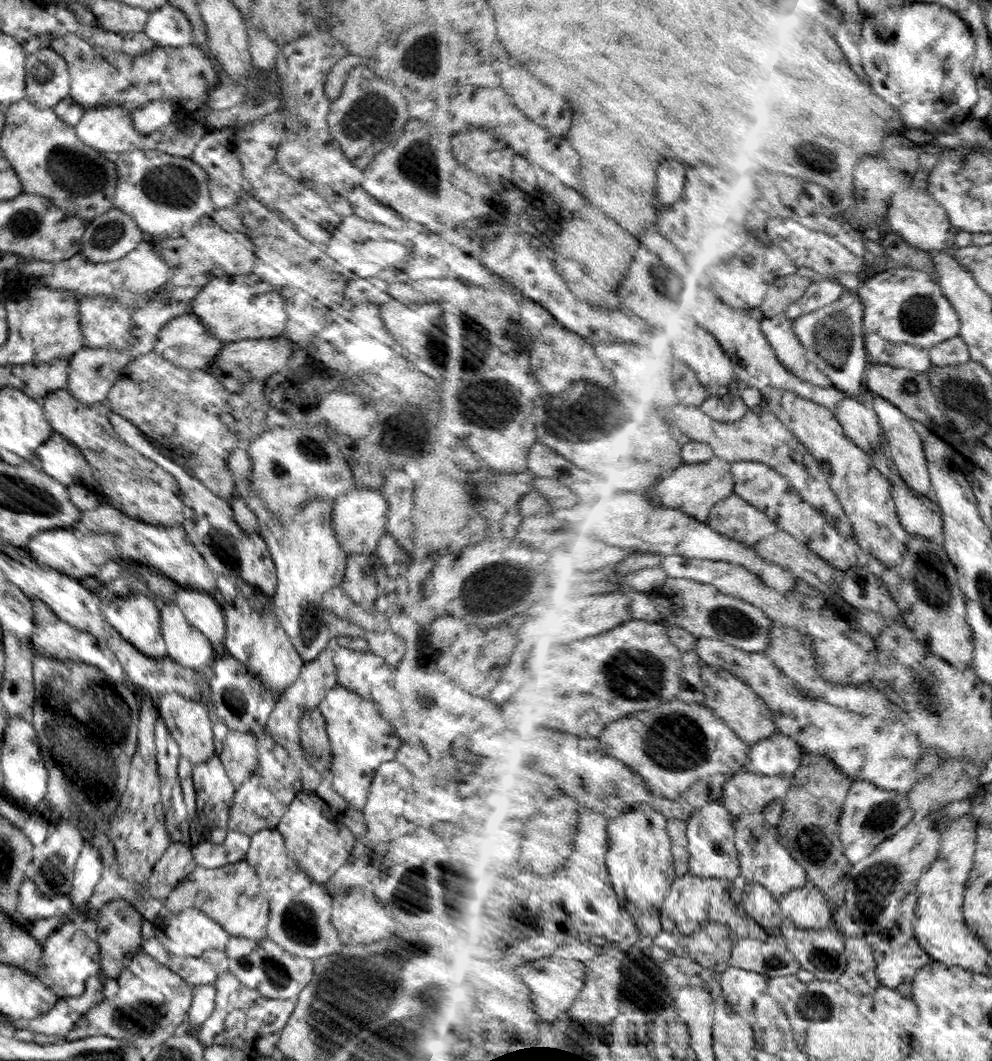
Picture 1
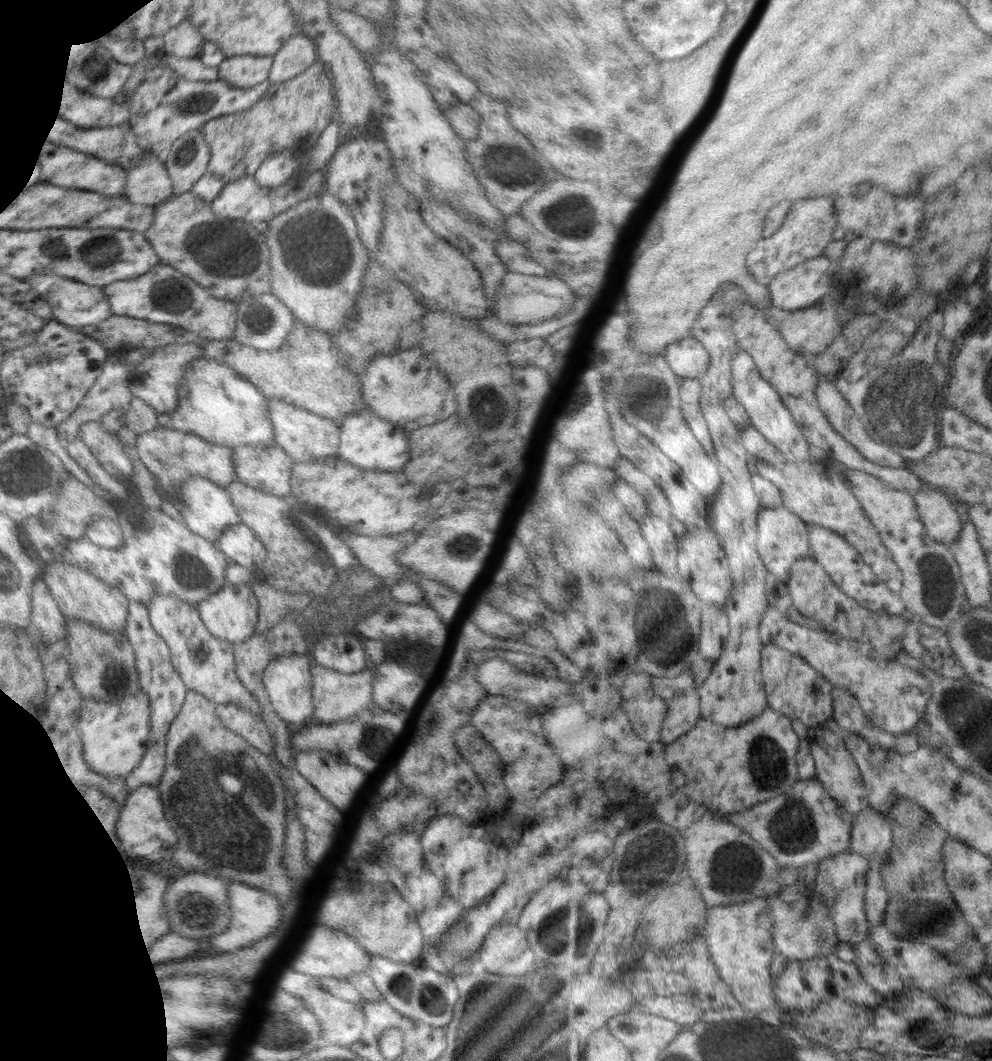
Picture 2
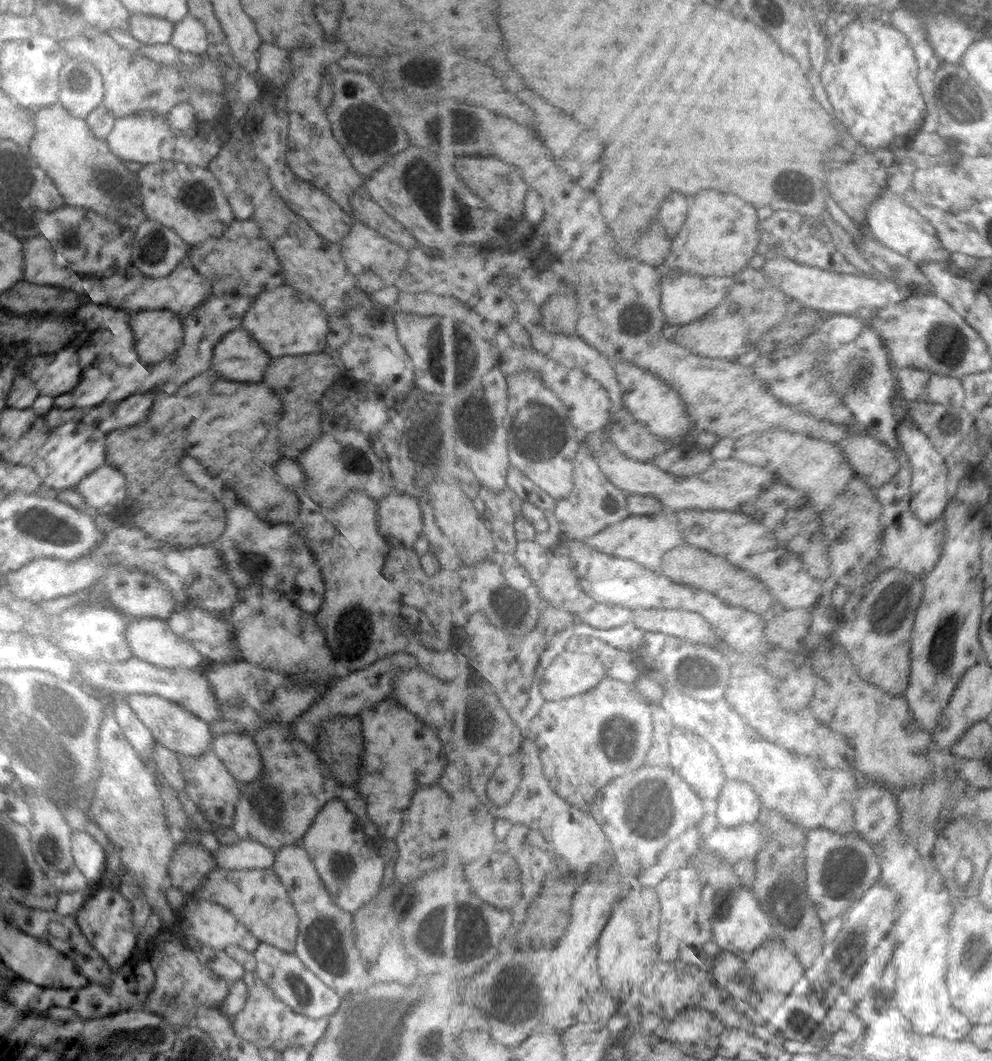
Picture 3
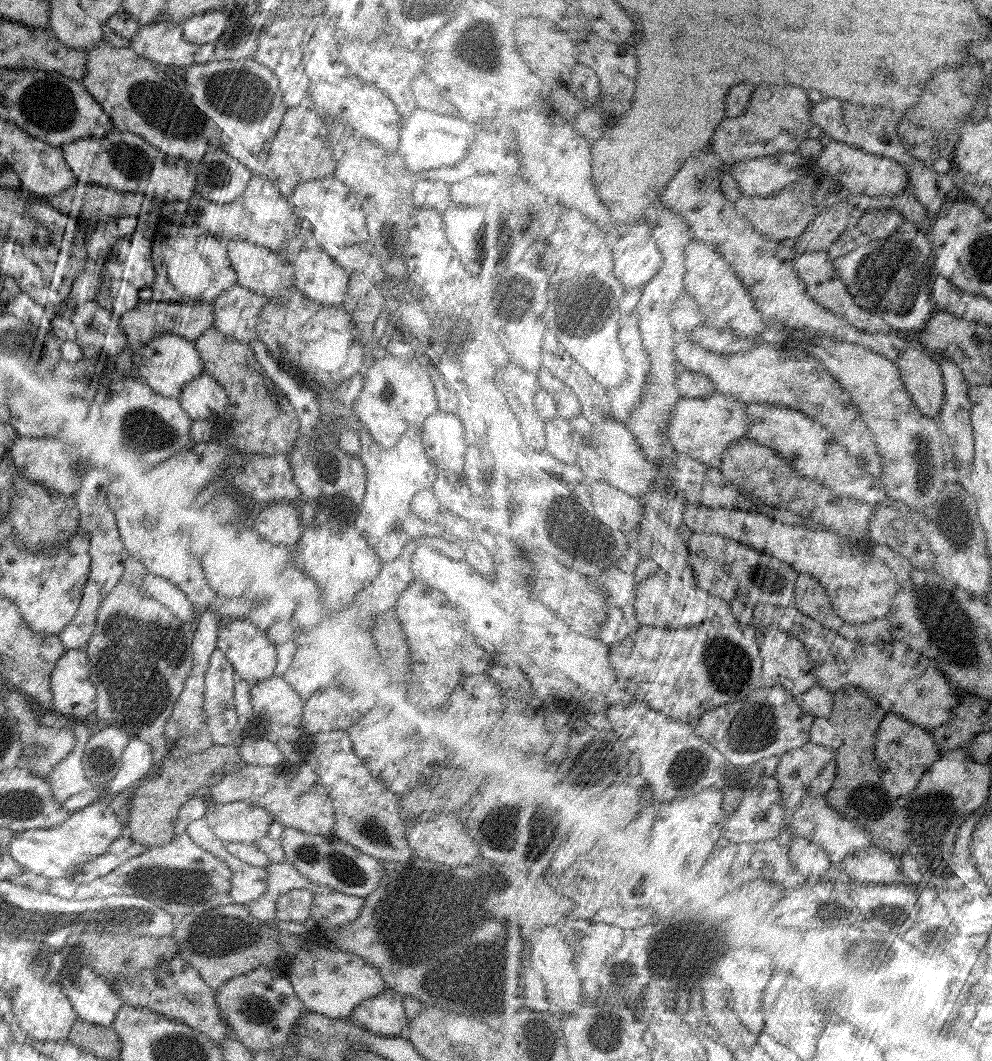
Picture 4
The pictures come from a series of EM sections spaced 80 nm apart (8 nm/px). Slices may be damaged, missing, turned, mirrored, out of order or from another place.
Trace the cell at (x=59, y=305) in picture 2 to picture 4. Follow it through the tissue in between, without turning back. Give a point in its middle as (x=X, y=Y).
(x=40, y=168)

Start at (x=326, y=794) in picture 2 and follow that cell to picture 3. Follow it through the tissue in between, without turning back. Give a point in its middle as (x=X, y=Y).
(x=175, y=728)

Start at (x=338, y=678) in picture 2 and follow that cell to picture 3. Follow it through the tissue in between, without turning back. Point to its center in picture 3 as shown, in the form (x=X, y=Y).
(x=150, y=640)

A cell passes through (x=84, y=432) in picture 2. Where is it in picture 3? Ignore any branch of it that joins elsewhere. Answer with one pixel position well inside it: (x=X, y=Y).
(x=11, y=435)

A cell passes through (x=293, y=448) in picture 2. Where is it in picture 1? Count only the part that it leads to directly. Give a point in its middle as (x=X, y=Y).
(x=105, y=326)

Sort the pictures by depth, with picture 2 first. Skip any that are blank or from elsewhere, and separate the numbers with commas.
2, 4, 1, 3

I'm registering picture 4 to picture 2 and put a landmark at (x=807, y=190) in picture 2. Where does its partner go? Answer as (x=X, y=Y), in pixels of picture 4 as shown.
(x=766, y=83)

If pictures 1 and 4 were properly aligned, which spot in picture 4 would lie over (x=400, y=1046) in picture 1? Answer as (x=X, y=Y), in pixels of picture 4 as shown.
(x=477, y=969)

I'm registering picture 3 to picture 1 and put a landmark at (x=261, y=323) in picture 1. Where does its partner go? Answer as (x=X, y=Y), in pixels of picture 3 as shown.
(x=305, y=336)

